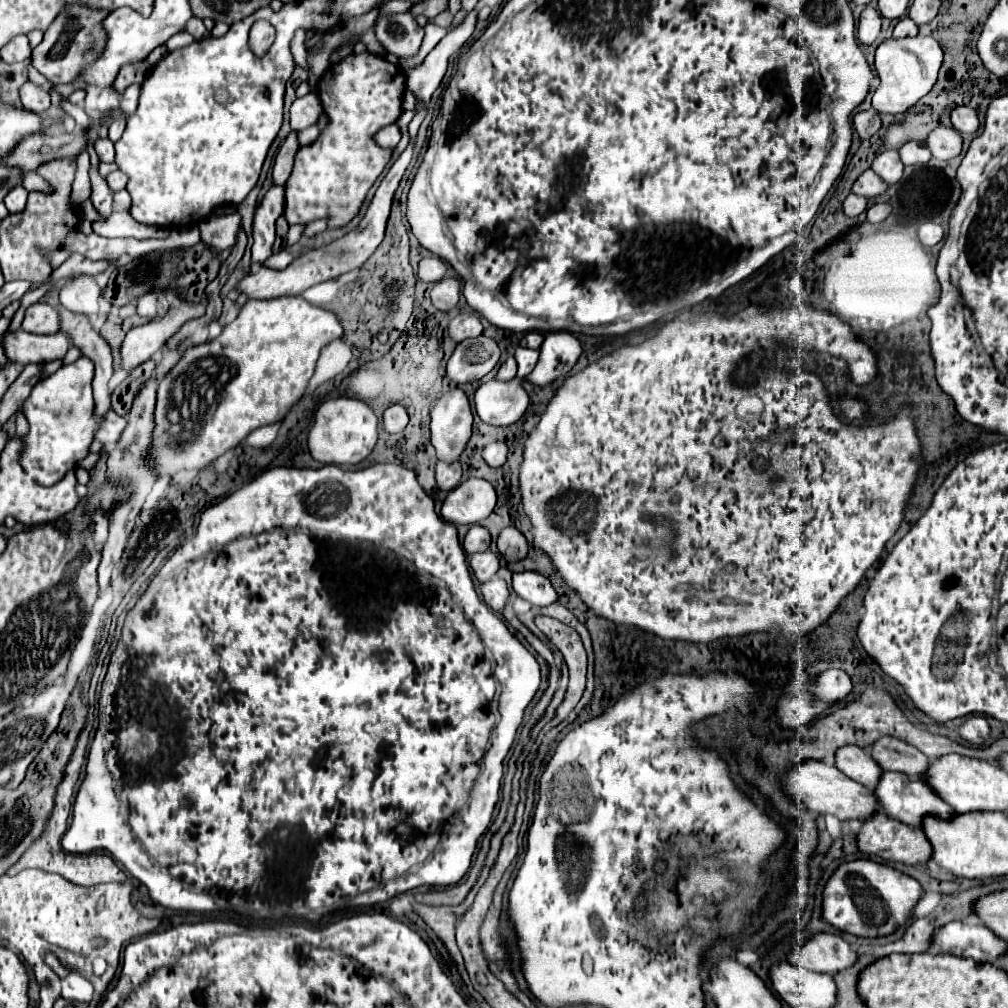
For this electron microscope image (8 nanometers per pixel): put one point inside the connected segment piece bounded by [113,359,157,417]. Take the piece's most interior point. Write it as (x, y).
(123, 397)

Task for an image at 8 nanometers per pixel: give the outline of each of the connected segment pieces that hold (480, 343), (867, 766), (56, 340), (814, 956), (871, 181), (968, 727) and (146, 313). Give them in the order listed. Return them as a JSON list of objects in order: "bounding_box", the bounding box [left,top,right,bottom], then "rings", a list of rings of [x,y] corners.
[{"bounding_box":[447,335,501,383],"rings":[[[485,335],[465,339],[455,347],[447,363],[447,377],[455,383],[479,381],[497,365],[499,357],[501,351],[493,339]]]},{"bounding_box":[835,745,881,789],"rings":[[[857,745],[839,747],[835,751],[835,767],[867,789],[875,789],[877,777],[881,775],[881,767],[871,759],[867,749],[861,749]]]},{"bounding_box":[3,329,71,365],"rings":[[[19,329],[17,333],[3,335],[3,347],[7,357],[19,365],[49,363],[65,357],[71,347],[71,337],[65,331],[53,335],[37,335]]]},{"bounding_box":[789,933,857,973],"rings":[[[815,933],[799,949],[789,953],[789,961],[811,971],[837,973],[857,959],[857,953],[835,933]]]},{"bounding_box":[853,169,887,197],"rings":[[[867,169],[865,173],[859,175],[859,179],[853,183],[853,193],[861,195],[861,197],[875,197],[881,195],[887,189],[885,181],[881,181],[881,177],[877,177],[871,169]]]},{"bounding_box":[959,715,989,745],"rings":[[[983,715],[969,717],[961,727],[959,733],[963,739],[967,739],[971,745],[983,745],[983,741],[989,737],[989,725]]]},{"bounding_box":[137,293,157,321],"rings":[[[147,293],[147,295],[139,297],[137,315],[145,317],[149,321],[155,321],[157,319],[157,297],[155,297],[155,293]]]}]

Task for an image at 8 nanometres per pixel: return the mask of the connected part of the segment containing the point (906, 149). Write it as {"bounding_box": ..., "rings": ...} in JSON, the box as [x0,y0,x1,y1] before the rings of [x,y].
{"bounding_box":[899,141,931,165],"rings":[[[907,141],[901,149],[899,149],[901,161],[903,165],[915,165],[915,163],[927,163],[931,159],[929,149],[923,143],[917,141]]]}

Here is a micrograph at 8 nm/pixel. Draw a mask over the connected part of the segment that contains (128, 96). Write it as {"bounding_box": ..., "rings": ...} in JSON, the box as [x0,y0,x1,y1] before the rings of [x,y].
{"bounding_box":[121,85,139,117],"rings":[[[129,85],[121,97],[121,111],[127,117],[133,115],[137,109],[137,93],[139,93],[139,85]]]}

